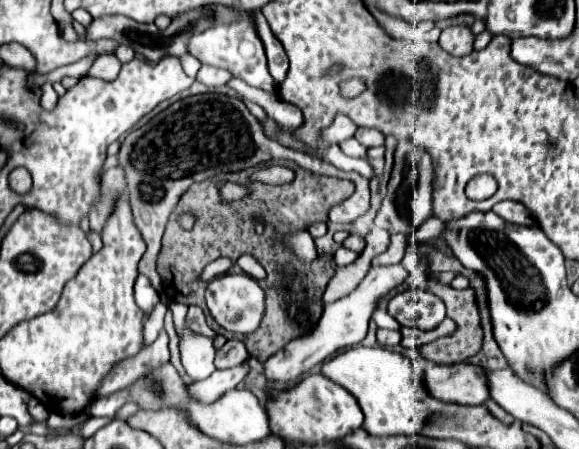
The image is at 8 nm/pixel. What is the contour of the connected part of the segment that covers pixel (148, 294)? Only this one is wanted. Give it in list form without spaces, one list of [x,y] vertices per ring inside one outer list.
[[[140,275],[140,277],[136,279],[134,295],[136,295],[136,305],[144,311],[146,317],[150,317],[152,311],[154,311],[154,305],[160,301],[160,297],[158,297],[158,293],[152,289],[150,281],[148,281],[144,275]]]

